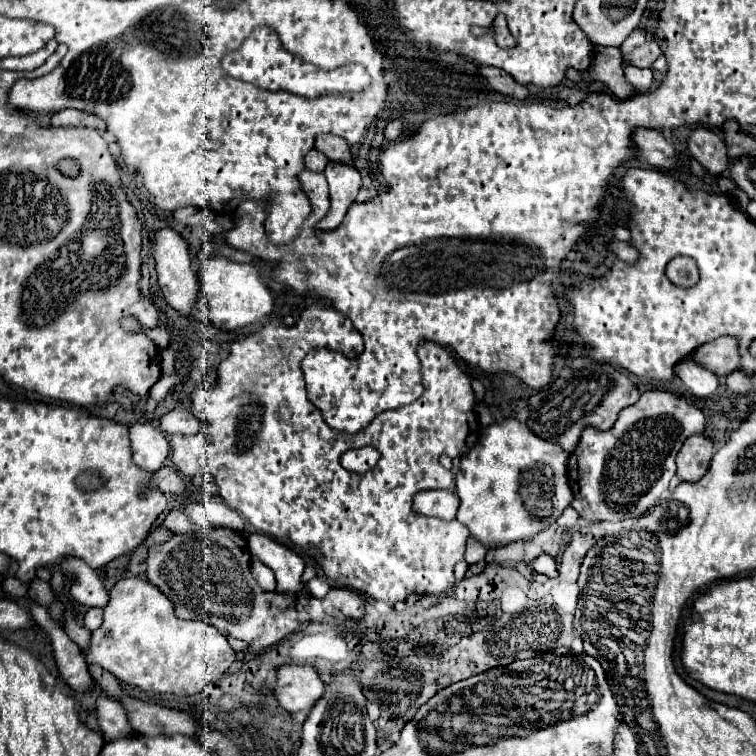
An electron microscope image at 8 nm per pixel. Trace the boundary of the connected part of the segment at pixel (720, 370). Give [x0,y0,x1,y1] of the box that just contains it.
[692,339,738,377]

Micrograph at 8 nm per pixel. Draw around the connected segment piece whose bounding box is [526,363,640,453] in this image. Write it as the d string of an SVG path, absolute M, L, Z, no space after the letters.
M590 363L570 377L558 377L544 389L536 391L528 399L530 417L526 425L534 431L534 435L558 443L566 453L572 453L578 445L580 433L584 427L610 429L618 417L618 413L638 401L638 389L634 389L628 375L610 363Z

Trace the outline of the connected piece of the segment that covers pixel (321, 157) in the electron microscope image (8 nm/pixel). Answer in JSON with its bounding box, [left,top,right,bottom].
[306,149,328,171]

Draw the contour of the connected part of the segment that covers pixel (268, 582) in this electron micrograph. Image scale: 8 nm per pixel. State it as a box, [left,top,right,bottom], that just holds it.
[252,559,276,591]

